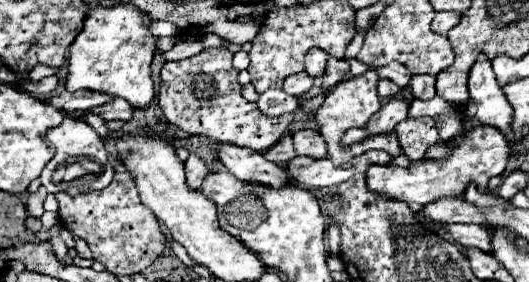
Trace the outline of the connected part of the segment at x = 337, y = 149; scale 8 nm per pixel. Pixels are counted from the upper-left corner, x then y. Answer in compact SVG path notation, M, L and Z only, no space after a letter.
M371 68L367 70L365 74L361 76L349 76L345 80L341 80L339 84L335 84L335 88L325 96L325 102L321 104L321 108L317 110L317 124L319 124L319 132L325 136L325 142L327 142L327 152L329 152L329 158L335 162L335 164L345 164L349 162L353 156L359 156L371 148L381 148L385 150L387 154L393 156L393 164L397 166L407 166L409 160L407 156L403 156L403 150L399 148L399 142L393 134L383 134L383 136L373 136L373 138L367 138L359 144L353 144L353 146L343 146L341 144L341 136L345 130L353 128L353 126L365 126L367 120L381 108L381 102L379 102L379 94L377 94L377 82L379 82L379 74Z

